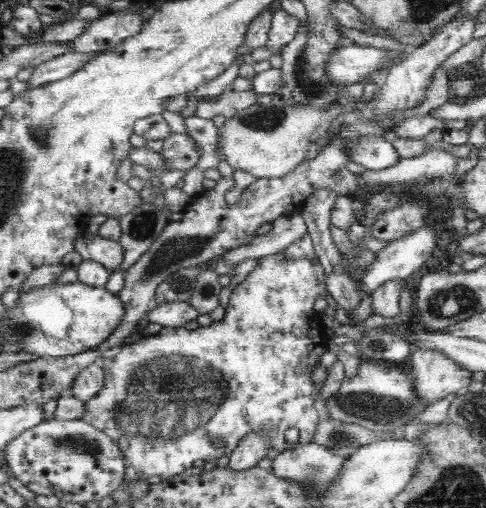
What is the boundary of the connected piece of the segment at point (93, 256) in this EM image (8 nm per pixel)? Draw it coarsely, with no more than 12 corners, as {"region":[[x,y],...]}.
{"region":[[88,234],[75,238],[84,261],[110,272],[122,262],[119,242]]}

